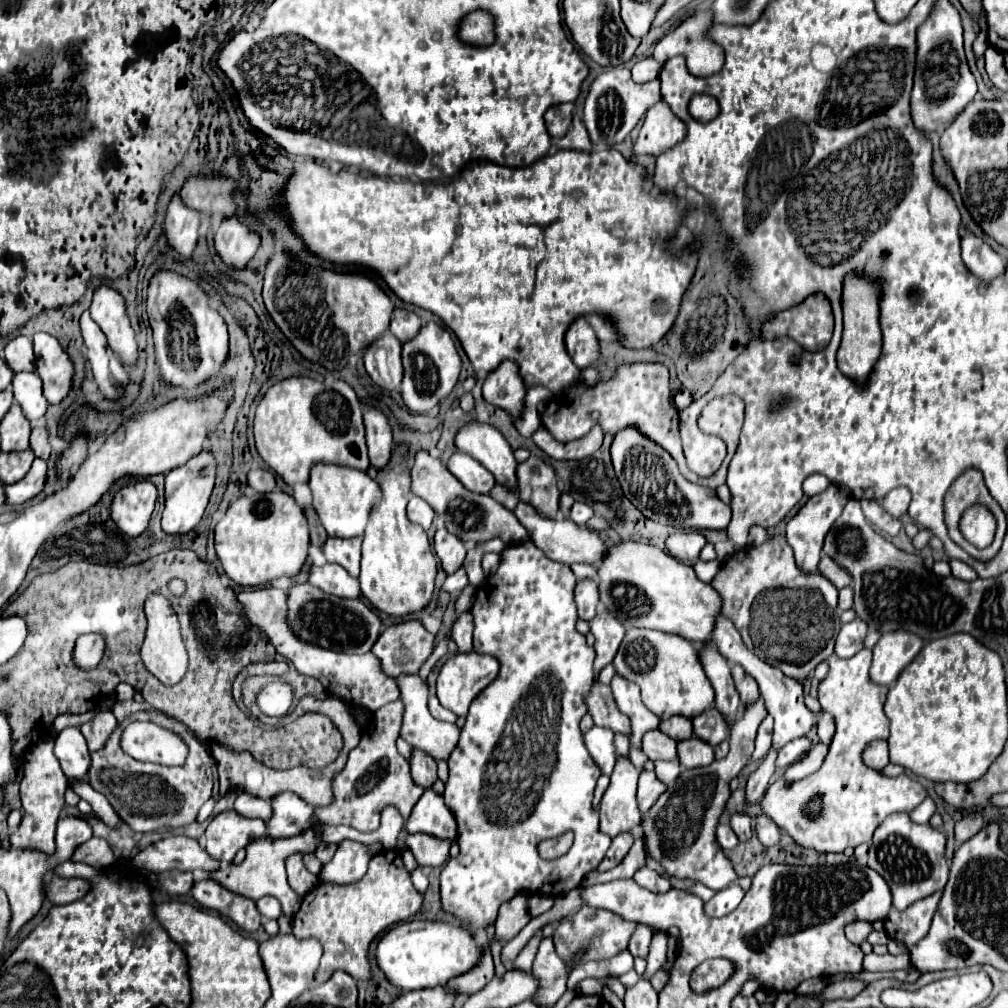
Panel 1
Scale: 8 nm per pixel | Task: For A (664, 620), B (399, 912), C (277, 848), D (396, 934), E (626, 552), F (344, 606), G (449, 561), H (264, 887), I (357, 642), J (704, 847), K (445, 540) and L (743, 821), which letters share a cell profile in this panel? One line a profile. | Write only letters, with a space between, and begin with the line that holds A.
A E
B
C H
D
F I
G K
J
L

